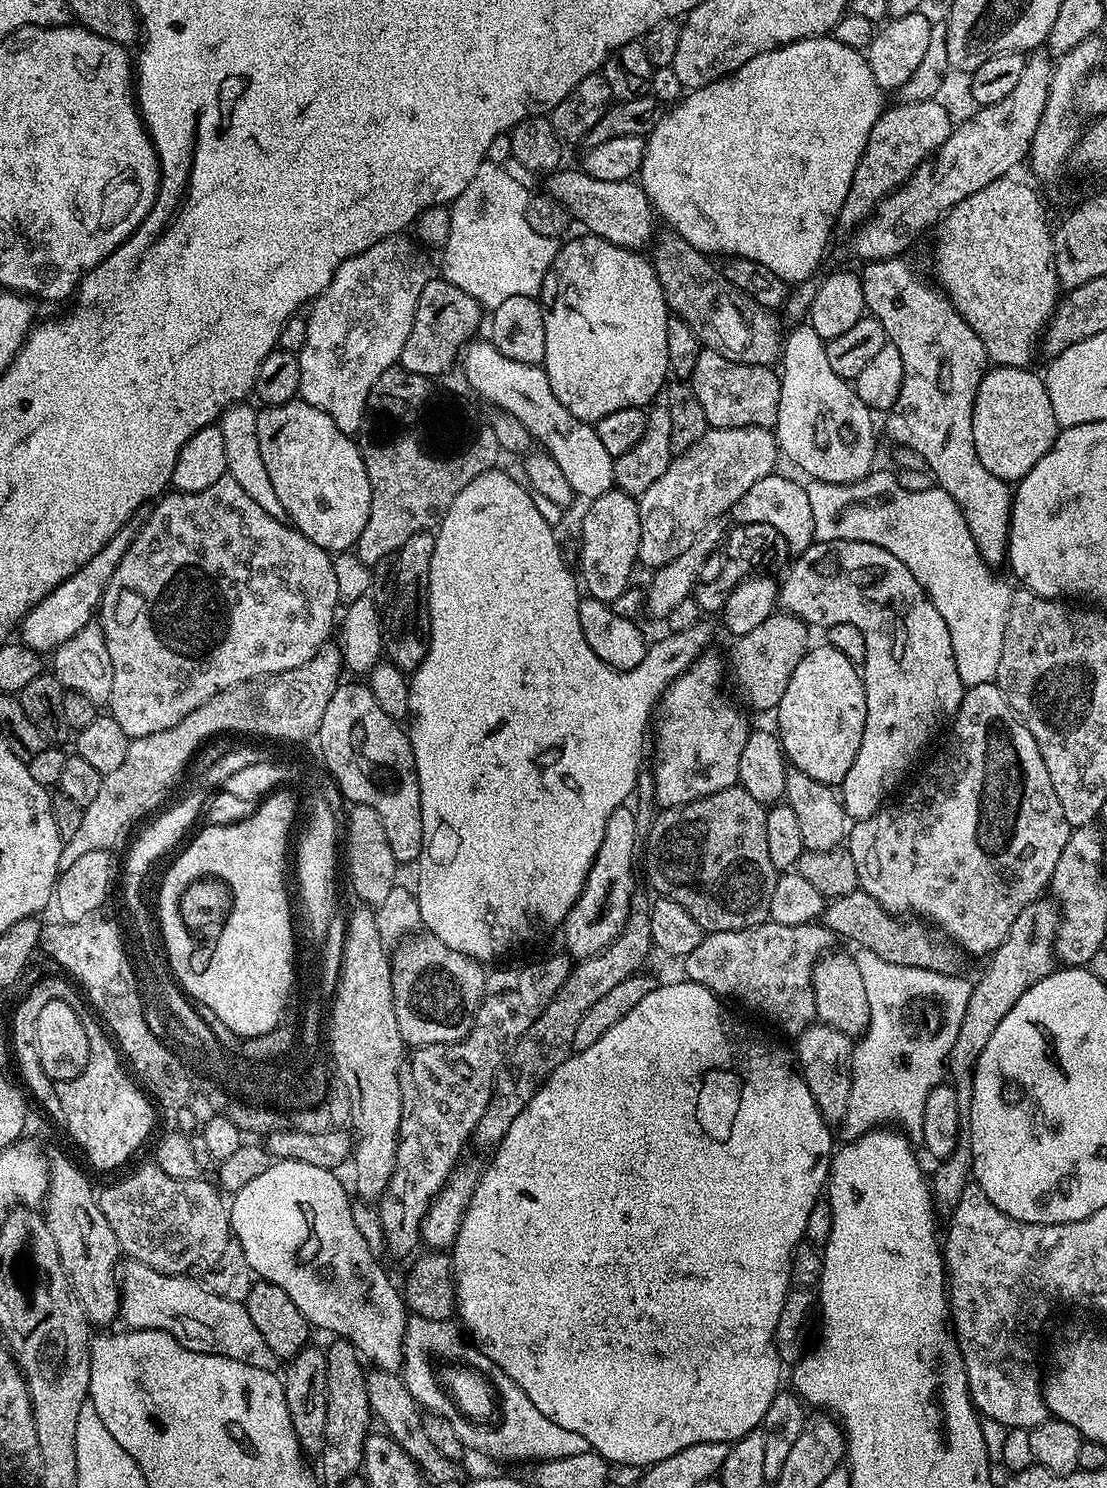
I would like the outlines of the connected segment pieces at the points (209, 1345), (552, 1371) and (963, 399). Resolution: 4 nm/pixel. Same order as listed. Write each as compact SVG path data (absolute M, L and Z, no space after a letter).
M125 1259L118 1272L119 1319L125 1320L128 1323L125 1325L132 1330L149 1328L170 1334L192 1352L234 1358L234 1362L246 1362L246 1366L258 1366L258 1370L276 1372L282 1361L274 1354L274 1350L270 1350L258 1326L254 1326L247 1303L218 1298L218 1294L205 1288L199 1279L192 1278L188 1274L168 1276L137 1260Z
M661 983L650 994L646 994L646 998L638 1002L638 1006L634 1006L634 1010L630 1010L630 1014L626 1014L622 1022L614 1022L614 1026L610 1026L610 1030L606 1030L606 1034L602 1034L602 1038L598 1038L594 1046L586 1046L586 1050L581 1052L573 1051L568 1060L562 1062L562 1066L558 1066L558 1070L550 1074L550 1078L536 1091L534 1098L526 1102L526 1110L522 1110L522 1114L514 1118L510 1130L506 1130L499 1144L495 1145L491 1153L492 1161L485 1172L479 1173L476 1189L466 1206L456 1240L450 1249L452 1276L456 1280L456 1312L459 1323L466 1329L471 1343L479 1348L482 1354L486 1354L490 1362L498 1365L524 1391L526 1398L530 1398L530 1402L534 1402L534 1406L538 1406L538 1410L542 1410L542 1414L550 1418L550 1422L562 1426L562 1430L574 1430L574 1434L582 1434L582 1438L586 1438L588 1448L613 1465L657 1464L662 1462L662 1458L670 1458L670 1454L678 1454L678 1450L686 1450L686 1446L698 1446L698 1442L722 1442L731 1445L732 1441L740 1440L763 1425L766 1410L770 1410L770 1402L774 1402L776 1393L782 1388L782 1363L776 1352L774 1338L783 1302L793 1283L792 1255L804 1240L806 1218L810 1218L810 1210L814 1210L817 1200L821 1199L825 1191L828 1171L832 1165L833 1129L822 1118L818 1102L814 1102L814 1094L810 1094L810 1086L806 1086L799 1071L780 1072L780 1084L776 1084L776 1088L736 1088L736 1084L712 1084L712 1092L708 1092L708 1084L700 1080L700 1072L708 1068L708 1056L712 1056L712 1048L716 1048L716 1044L712 1044L712 1004L718 997L701 984L683 983Z
M904 258L873 260L865 263L864 272L859 273L864 291L864 306L886 330L889 341L898 346L902 354L902 374L904 385L898 394L898 402L887 413L888 421L882 428L888 431L893 445L910 448L921 461L928 463L935 483L946 494L958 502L970 526L970 534L982 554L984 563L989 566L1003 565L1008 555L1008 527L1012 517L1012 493L1009 481L999 480L978 458L974 450L974 402L976 388L982 382L990 361L982 338L964 321L962 314L949 302L947 295L939 287L927 284Z

